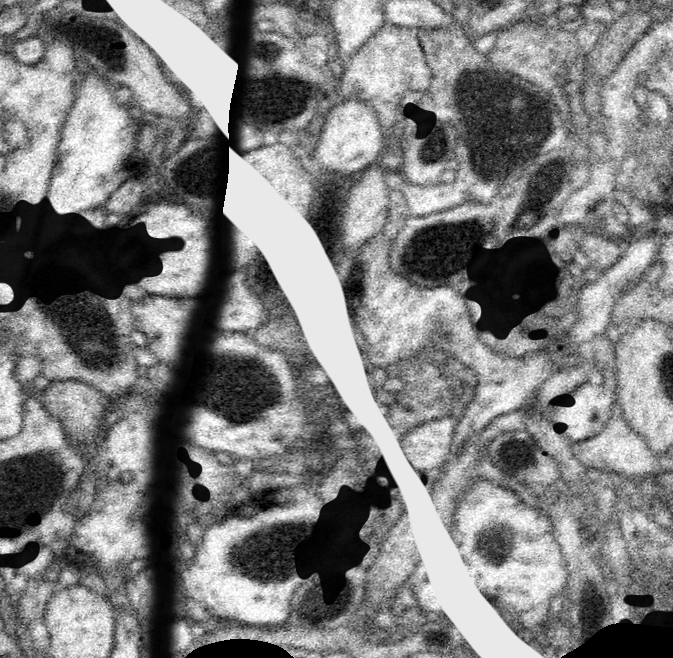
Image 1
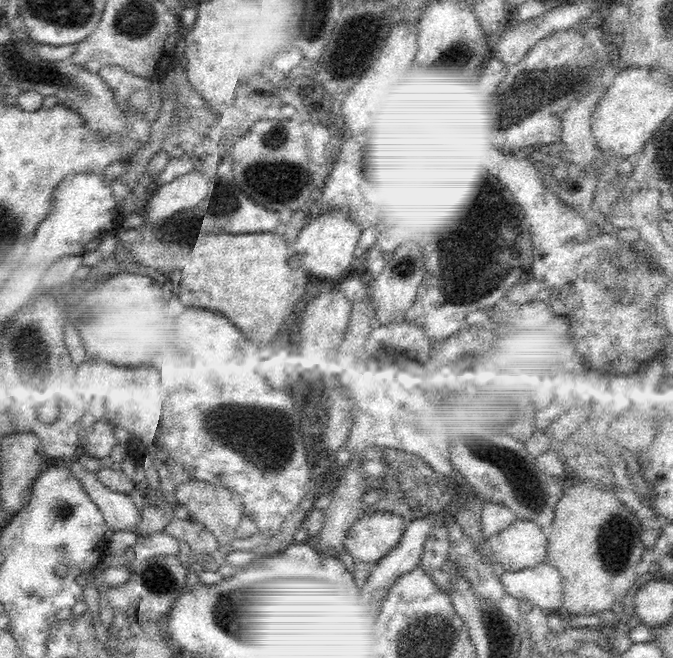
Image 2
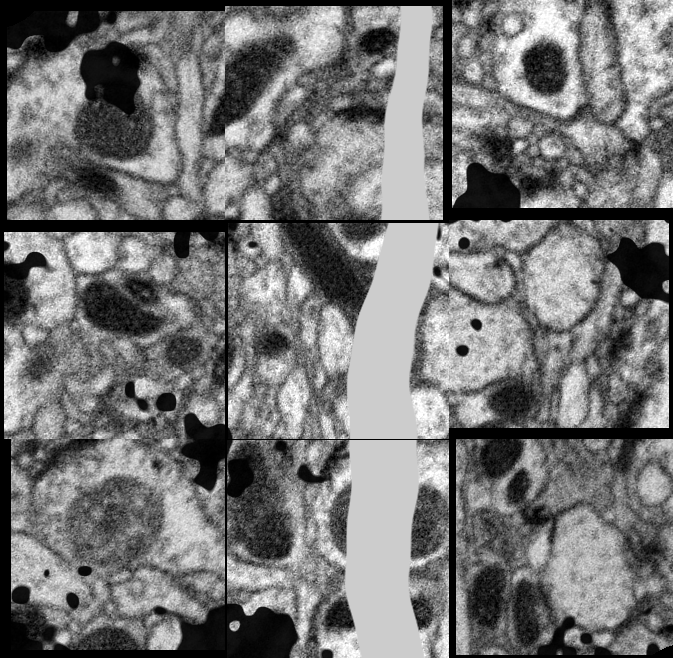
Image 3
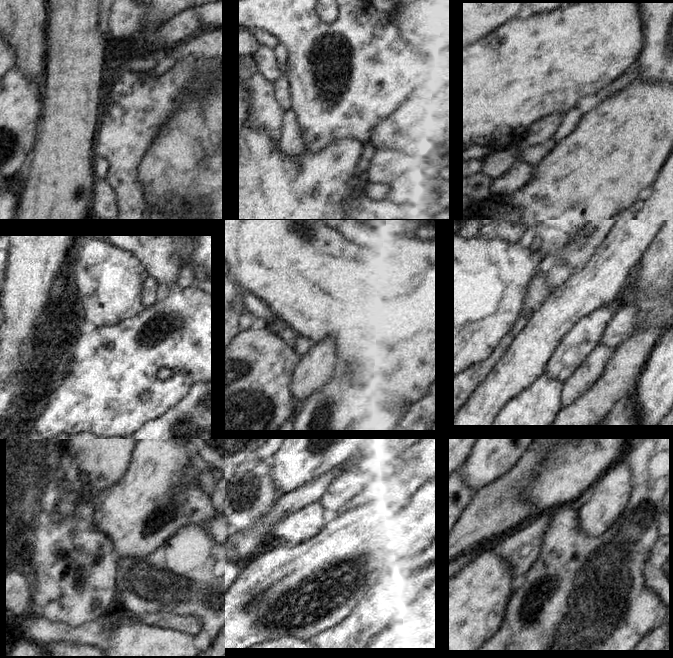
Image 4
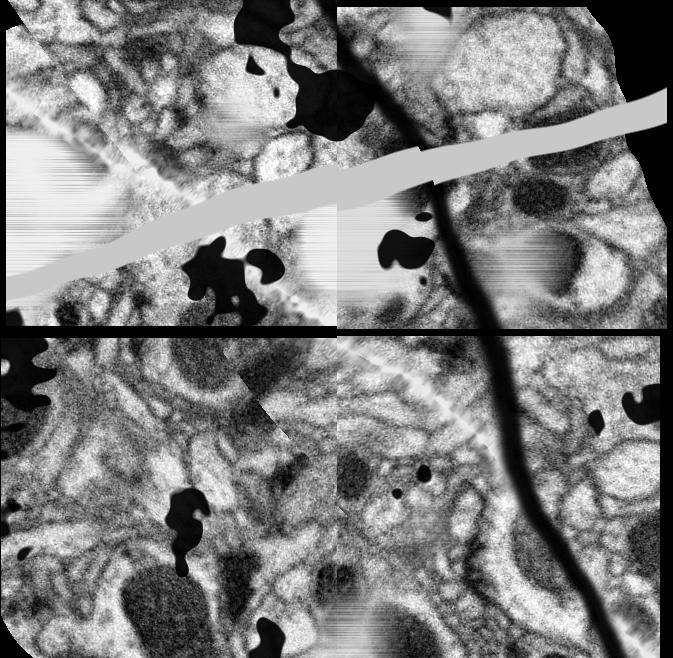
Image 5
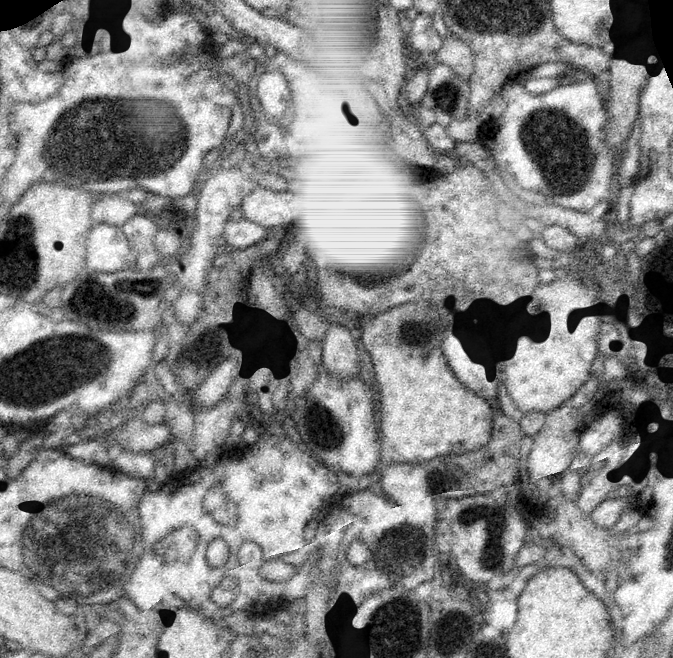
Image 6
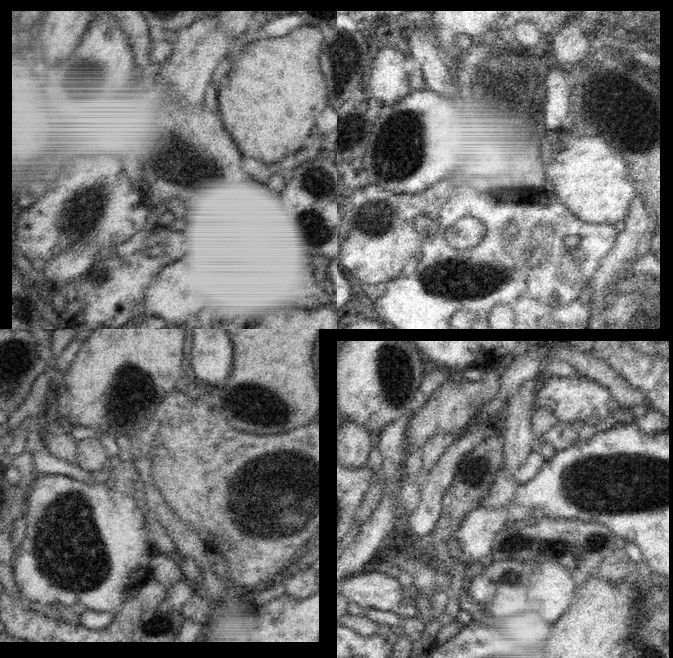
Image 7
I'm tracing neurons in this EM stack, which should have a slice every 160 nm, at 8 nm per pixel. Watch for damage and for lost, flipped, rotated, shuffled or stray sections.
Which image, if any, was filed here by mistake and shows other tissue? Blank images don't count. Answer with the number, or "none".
4

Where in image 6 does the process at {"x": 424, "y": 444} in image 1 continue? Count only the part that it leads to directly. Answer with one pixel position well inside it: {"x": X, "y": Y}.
{"x": 276, "y": 210}

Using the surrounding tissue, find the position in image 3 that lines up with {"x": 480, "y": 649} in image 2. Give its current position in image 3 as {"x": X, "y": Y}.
{"x": 69, "y": 141}

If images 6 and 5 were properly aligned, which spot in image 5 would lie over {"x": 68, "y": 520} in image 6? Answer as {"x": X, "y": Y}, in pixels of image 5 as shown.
{"x": 540, "y": 553}

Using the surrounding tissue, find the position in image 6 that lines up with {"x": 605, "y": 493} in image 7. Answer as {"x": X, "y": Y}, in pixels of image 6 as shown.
{"x": 81, "y": 357}

